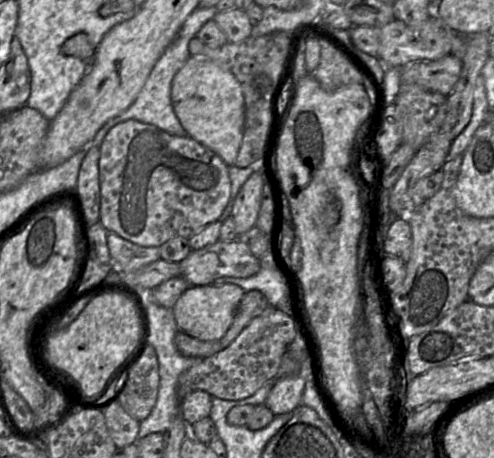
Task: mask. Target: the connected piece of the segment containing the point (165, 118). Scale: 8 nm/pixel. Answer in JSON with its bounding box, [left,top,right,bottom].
[105,7,218,136]

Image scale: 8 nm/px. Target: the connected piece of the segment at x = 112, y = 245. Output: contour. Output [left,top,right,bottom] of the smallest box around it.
[107,232,161,272]

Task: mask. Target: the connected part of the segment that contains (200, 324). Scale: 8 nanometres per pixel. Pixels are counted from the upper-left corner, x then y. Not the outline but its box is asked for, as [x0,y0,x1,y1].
[173,284,245,341]

